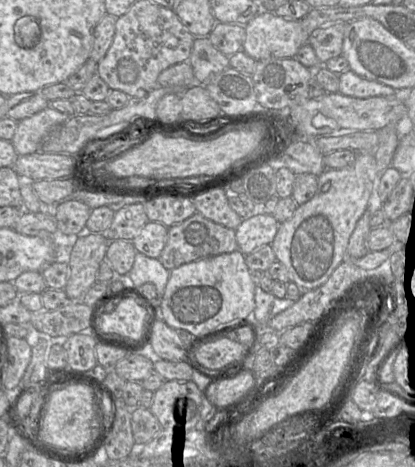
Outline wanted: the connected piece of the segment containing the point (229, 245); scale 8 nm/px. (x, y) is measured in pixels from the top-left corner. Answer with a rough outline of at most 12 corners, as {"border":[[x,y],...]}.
{"border":[[196,212],[169,227],[158,259],[172,270],[238,250],[235,229]]}

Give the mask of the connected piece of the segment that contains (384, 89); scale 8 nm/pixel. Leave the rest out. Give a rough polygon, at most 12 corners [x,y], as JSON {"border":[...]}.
{"border":[[348,70],[339,75],[340,94],[394,97],[393,88]]}

